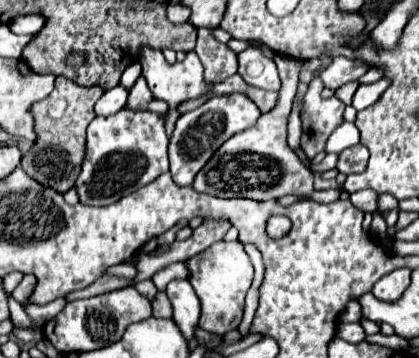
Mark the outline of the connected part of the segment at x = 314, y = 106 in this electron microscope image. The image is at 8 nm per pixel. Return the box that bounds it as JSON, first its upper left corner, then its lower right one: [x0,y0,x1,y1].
[300,78,346,160]

